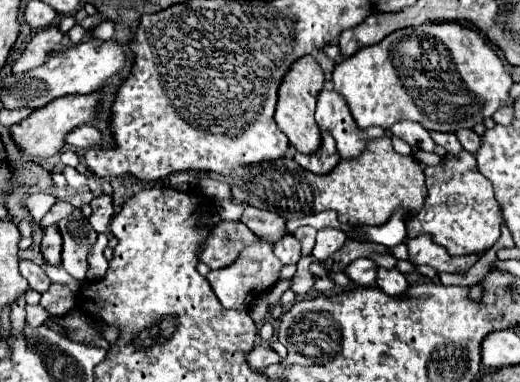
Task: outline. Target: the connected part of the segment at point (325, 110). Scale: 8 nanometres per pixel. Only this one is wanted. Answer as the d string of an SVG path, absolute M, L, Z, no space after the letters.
M323 88L317 94L315 120L321 130L329 130L333 134L341 158L355 158L361 154L369 140L385 136L385 130L379 126L359 130L359 126L355 126L355 120L351 118L345 98L337 90Z

